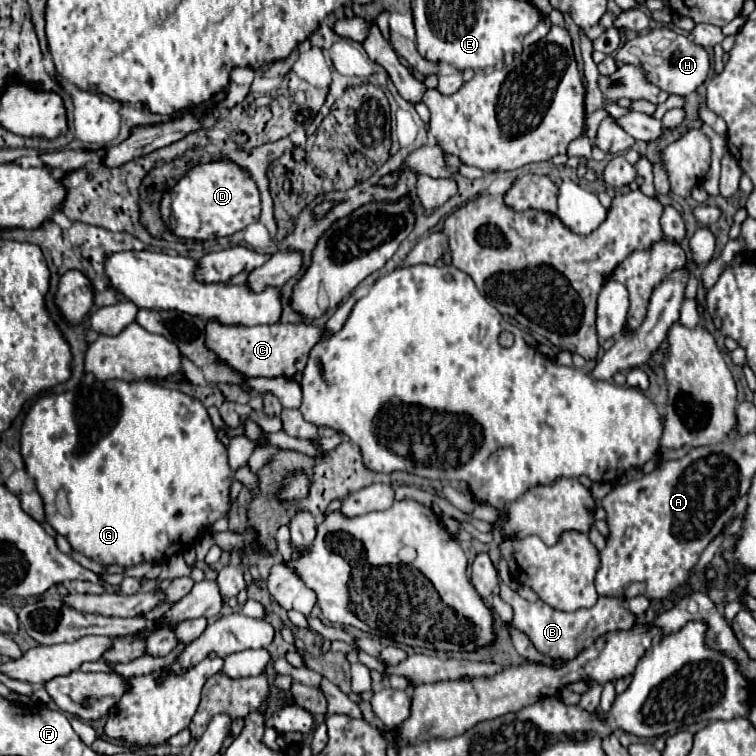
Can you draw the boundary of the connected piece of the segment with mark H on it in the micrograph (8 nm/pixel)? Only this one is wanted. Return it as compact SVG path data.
M660 27L660 29L650 29L640 33L638 37L626 41L618 51L616 59L620 63L630 63L636 67L642 67L648 81L658 85L666 93L674 95L690 95L700 87L710 71L710 57L704 47L694 43L690 37L676 33L670 27Z

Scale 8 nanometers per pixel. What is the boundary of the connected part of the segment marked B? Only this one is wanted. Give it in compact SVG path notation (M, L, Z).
M500 583L500 597L514 609L514 617L510 621L512 627L522 631L540 653L546 653L550 657L572 659L572 655L580 655L580 651L584 651L584 647L592 645L598 637L602 637L610 631L630 629L636 621L636 617L624 607L624 601L616 599L616 597L600 597L594 607L578 609L572 613L552 609L550 605L546 605L540 599L536 603L530 603L526 599L522 599L516 591L506 587L504 583Z

